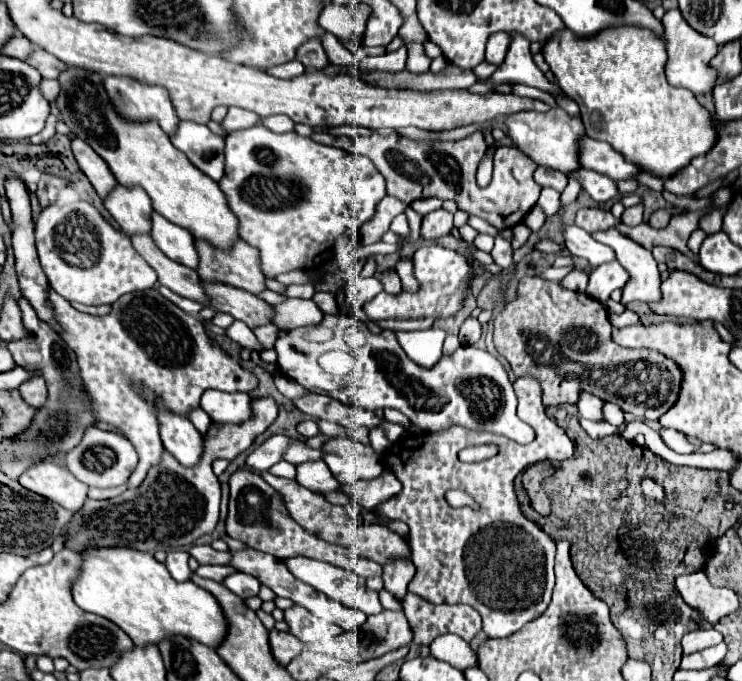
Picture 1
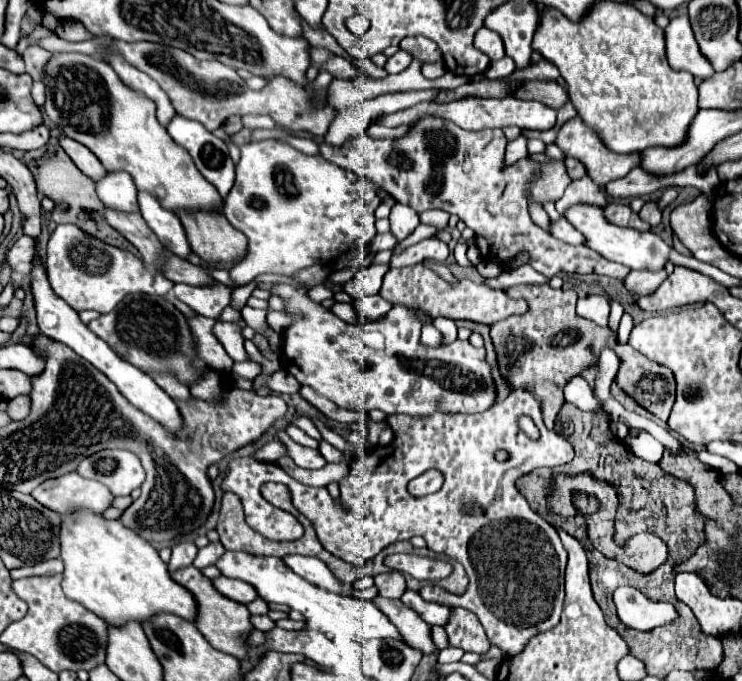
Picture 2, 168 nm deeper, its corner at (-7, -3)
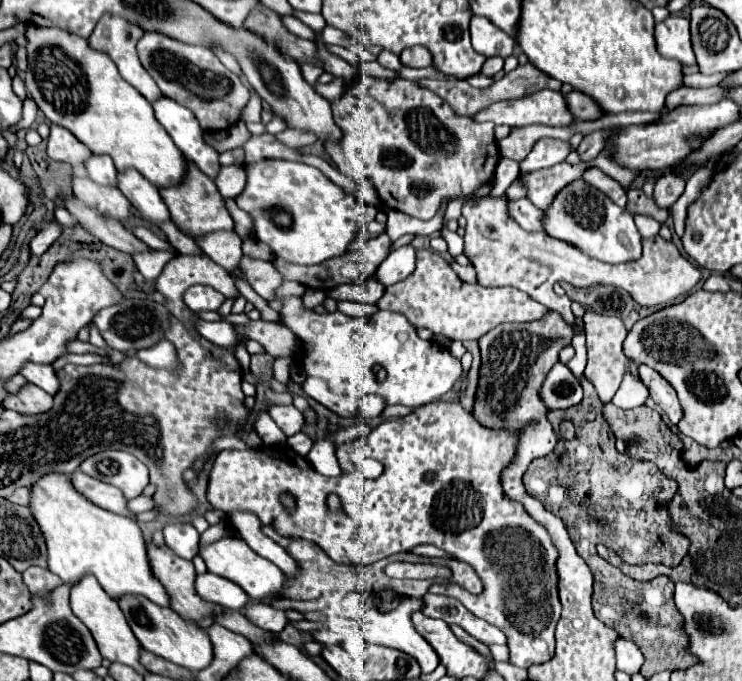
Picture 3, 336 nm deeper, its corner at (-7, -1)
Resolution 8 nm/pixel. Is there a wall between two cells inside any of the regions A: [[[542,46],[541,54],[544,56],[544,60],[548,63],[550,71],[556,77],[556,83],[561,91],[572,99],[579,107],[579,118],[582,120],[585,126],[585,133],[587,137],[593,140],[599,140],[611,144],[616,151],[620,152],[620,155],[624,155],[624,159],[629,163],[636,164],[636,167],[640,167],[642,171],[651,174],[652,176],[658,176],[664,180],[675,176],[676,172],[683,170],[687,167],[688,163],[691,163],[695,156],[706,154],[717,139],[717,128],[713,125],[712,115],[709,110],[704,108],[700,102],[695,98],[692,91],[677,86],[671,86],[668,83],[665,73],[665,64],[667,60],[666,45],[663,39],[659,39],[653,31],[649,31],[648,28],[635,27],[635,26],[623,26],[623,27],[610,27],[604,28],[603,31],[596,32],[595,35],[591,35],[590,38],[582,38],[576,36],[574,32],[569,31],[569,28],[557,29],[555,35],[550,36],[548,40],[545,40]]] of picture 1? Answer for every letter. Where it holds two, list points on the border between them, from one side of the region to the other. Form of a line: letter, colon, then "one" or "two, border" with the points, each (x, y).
A: one

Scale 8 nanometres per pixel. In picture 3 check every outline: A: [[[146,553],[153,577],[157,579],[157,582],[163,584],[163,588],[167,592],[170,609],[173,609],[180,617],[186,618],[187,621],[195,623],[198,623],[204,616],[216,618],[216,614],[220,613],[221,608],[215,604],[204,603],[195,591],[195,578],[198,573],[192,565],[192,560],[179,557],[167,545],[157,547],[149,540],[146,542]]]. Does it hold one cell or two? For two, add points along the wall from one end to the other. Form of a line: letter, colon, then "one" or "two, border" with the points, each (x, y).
A: one

